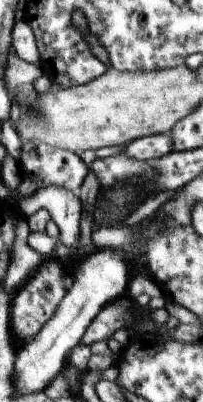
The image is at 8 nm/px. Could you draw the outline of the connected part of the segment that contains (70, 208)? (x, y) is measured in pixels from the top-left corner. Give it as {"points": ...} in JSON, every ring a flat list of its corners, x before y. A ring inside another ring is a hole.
{"points":[[49,186,28,198,17,198,16,201,26,217,41,208,48,210,54,224,59,228,60,242,71,250,82,248,79,239,83,207,77,195,68,192,66,188]]}

